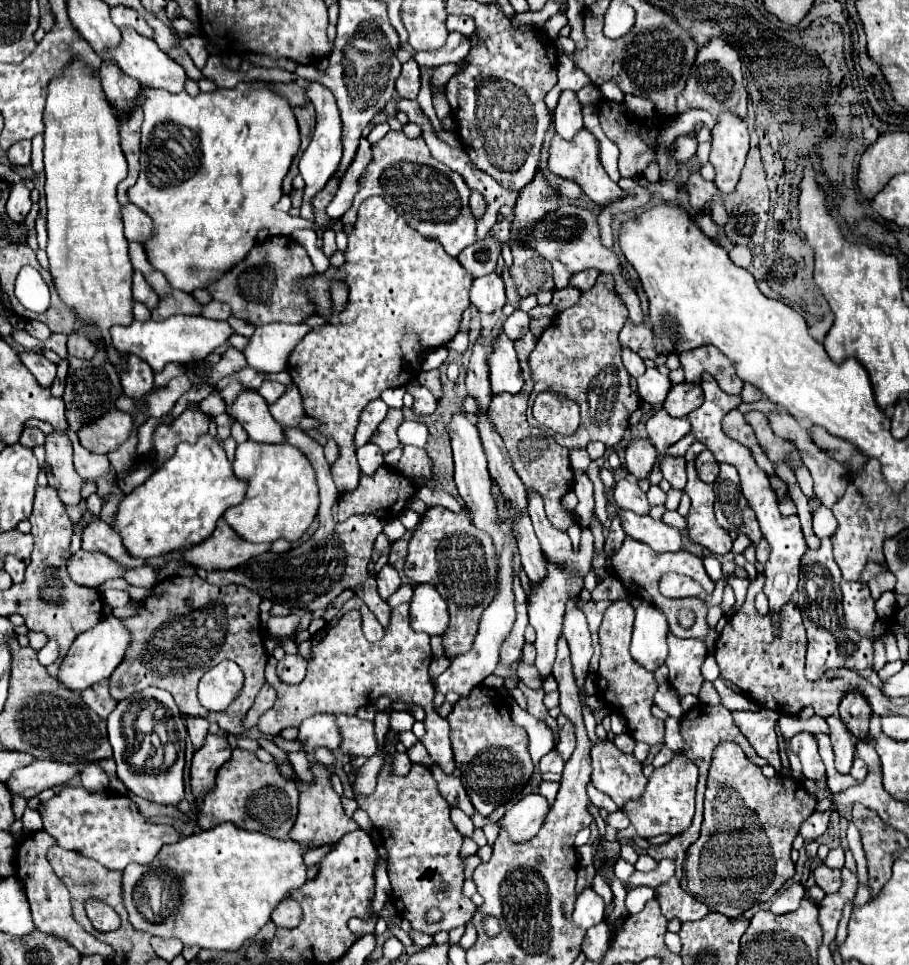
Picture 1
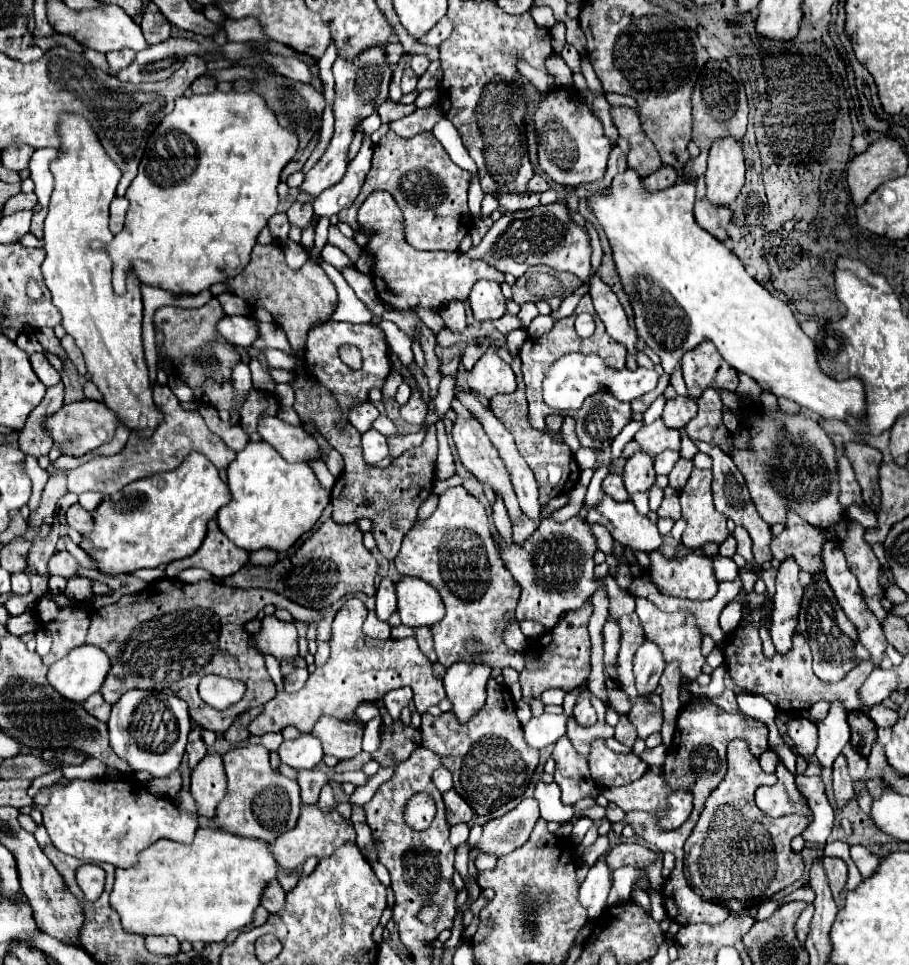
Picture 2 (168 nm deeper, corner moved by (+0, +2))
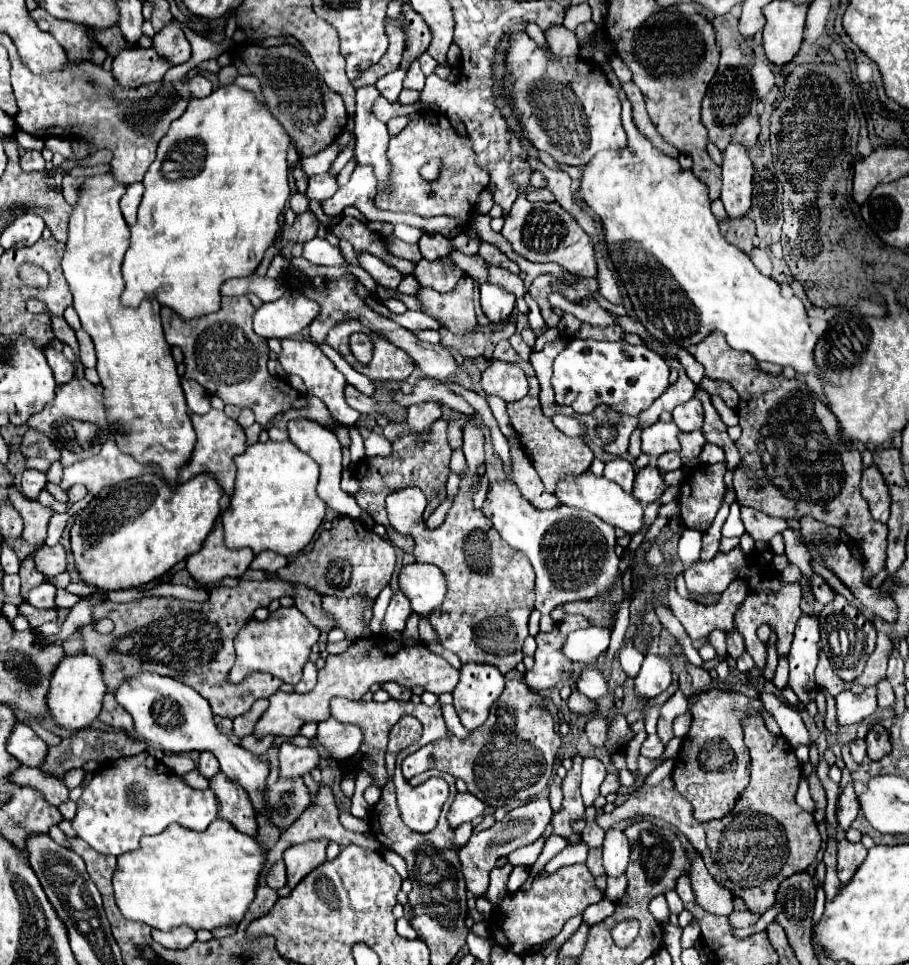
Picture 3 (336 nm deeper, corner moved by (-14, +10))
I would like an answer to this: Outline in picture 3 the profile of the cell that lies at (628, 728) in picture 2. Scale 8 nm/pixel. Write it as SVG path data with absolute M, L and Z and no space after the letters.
M641 731L641 733L637 733L637 735L631 739L631 743L627 745L627 767L629 767L629 771L633 771L633 773L635 773L635 769L637 769L639 747L641 747L641 743L645 741L645 737L647 737L647 733Z

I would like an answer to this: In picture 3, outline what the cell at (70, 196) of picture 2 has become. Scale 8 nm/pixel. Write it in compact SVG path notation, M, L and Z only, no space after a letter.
M113 171L85 177L79 199L73 205L73 213L69 217L69 235L65 241L61 269L69 283L69 291L73 293L73 307L83 323L83 329L91 335L95 343L97 373L103 385L109 427L111 433L117 435L115 441L125 453L133 455L139 463L157 463L163 469L163 475L169 481L169 485L175 485L177 469L183 467L185 461L189 461L191 457L195 445L195 431L189 421L187 403L179 383L175 361L171 357L171 349L163 337L159 301L153 295L149 295L135 309L121 303L123 293L121 263L129 247L129 227L119 209L119 199L123 197L125 189L127 185L117 181Z

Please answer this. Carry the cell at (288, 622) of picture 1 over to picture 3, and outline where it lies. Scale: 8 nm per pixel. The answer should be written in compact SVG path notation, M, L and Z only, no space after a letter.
M279 607L275 613L269 615L267 621L251 619L235 639L237 659L229 673L229 679L231 683L239 683L251 671L265 671L265 673L273 673L285 683L297 685L301 681L303 665L309 661L311 647L317 641L319 641L319 629L313 627L297 607L291 609Z

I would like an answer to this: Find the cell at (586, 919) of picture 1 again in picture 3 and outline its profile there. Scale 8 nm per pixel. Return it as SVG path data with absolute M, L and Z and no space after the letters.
M611 827L603 843L603 867L607 877L619 877L625 873L629 863L629 843L621 829Z

